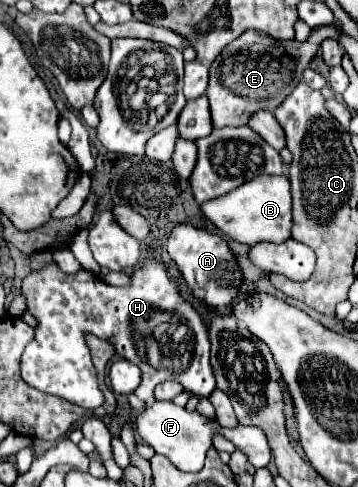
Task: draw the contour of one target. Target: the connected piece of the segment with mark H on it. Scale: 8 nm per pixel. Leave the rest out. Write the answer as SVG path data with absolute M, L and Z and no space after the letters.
M144 258L142 264L130 276L130 286L116 288L104 284L92 272L76 272L64 274L58 270L54 262L50 262L44 270L32 272L22 280L22 292L26 292L28 312L36 318L38 326L34 328L34 338L26 346L22 360L20 360L20 374L22 380L46 394L58 396L76 404L80 408L95 409L104 403L104 396L99 389L97 373L90 360L90 348L86 344L86 334L94 334L100 340L106 340L114 346L116 354L130 360L142 370L142 384L134 390L140 400L152 400L154 388L160 382L174 380L184 386L186 392L194 396L208 398L216 388L216 380L210 366L210 334L202 314L190 304L178 288L172 284L170 274L166 272L166 264L160 258Z

